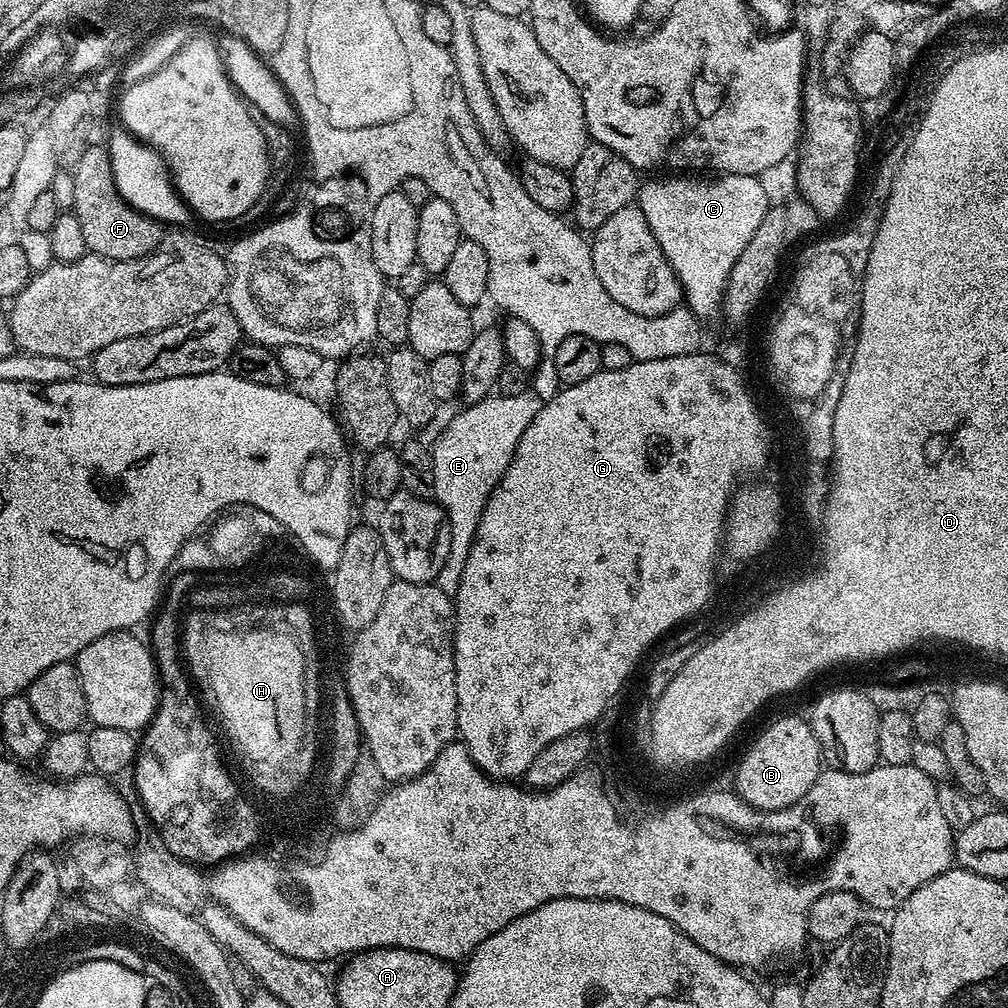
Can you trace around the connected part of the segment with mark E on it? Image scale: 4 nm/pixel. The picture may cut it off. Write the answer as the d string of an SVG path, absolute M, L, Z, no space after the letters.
M530 390L509 396L493 394L477 404L461 407L461 412L441 430L436 445L431 445L434 499L444 509L450 528L449 554L434 583L448 596L455 597L458 582L462 582L462 570L488 496L506 474L506 466L510 466L514 450L518 450L518 438L534 422L541 403Z

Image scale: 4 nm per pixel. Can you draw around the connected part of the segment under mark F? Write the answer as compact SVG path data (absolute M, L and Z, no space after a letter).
M89 143L86 150L82 150L82 158L71 168L74 180L74 204L71 211L76 213L78 222L82 225L82 235L86 238L88 252L94 256L104 256L107 260L141 260L155 251L164 236L165 229L159 220L152 219L139 212L134 206L123 200L115 185L114 172L111 170L111 158L107 147L103 143Z

